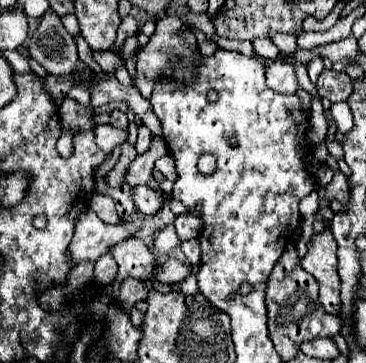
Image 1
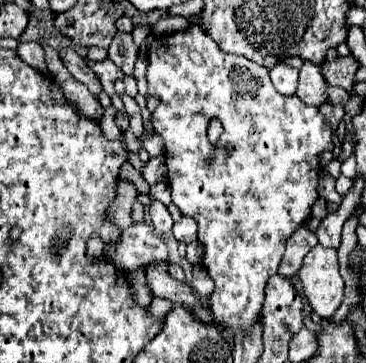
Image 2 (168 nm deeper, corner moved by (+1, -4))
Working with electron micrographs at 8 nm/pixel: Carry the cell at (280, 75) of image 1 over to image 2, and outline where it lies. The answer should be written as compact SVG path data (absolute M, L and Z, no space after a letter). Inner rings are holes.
M279 62L277 66L271 68L271 82L285 96L293 96L295 94L295 90L297 90L297 76L299 76L299 72L295 68L283 64L283 62Z

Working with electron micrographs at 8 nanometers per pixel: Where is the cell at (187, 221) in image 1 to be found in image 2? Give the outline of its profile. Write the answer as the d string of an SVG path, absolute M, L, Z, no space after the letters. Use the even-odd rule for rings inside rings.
M183 216L175 226L173 226L173 236L177 238L177 242L193 242L197 240L197 224L193 222L193 218Z

